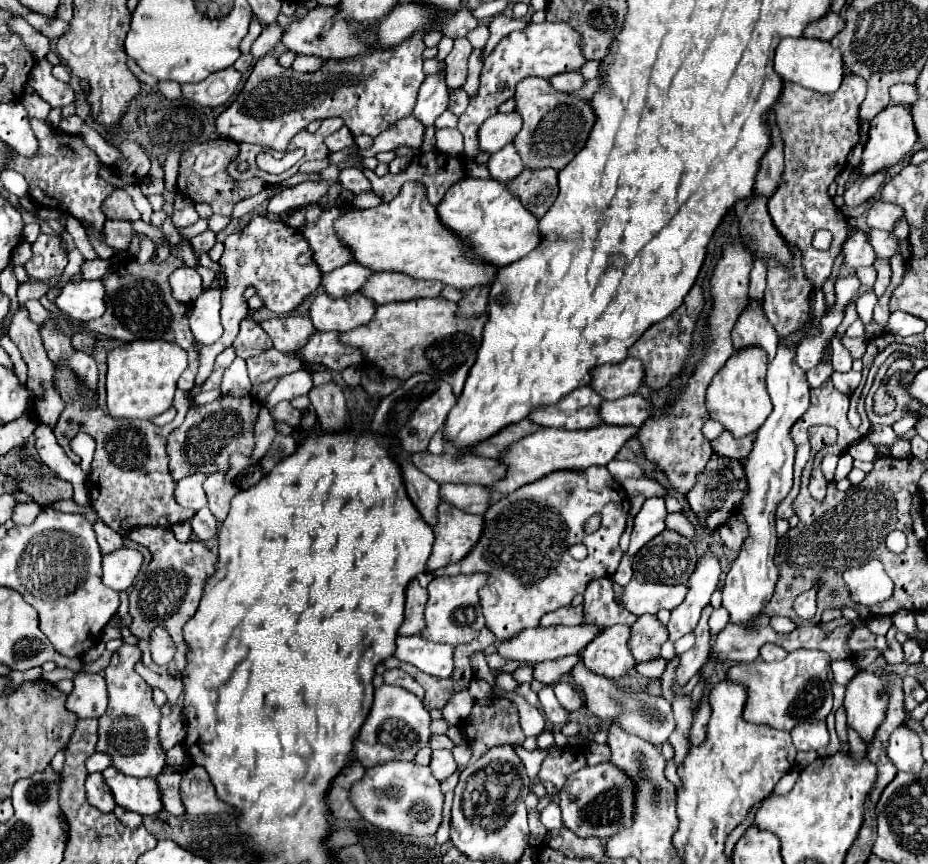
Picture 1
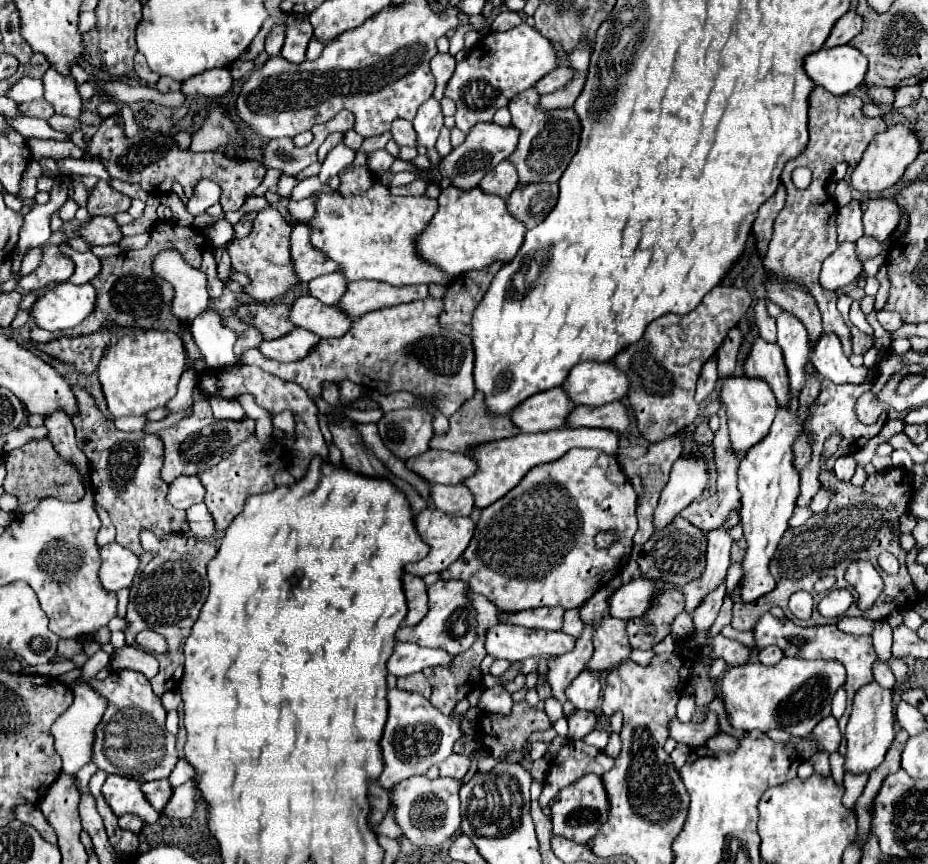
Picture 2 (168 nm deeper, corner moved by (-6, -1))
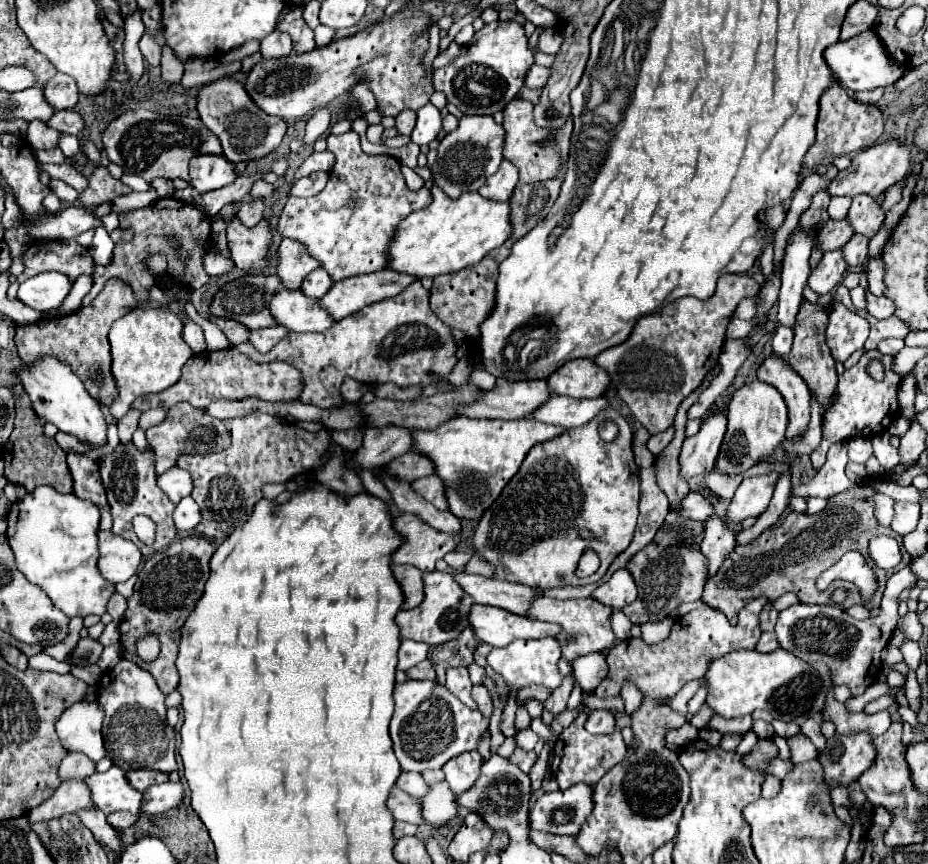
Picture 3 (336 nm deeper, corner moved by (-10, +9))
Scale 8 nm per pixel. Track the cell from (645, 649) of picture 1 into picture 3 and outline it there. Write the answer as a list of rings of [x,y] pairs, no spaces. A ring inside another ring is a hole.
[[[651,541],[645,549],[633,555],[627,569],[635,579],[639,595],[631,605],[623,607],[623,613],[639,625],[663,619],[679,605],[701,599],[703,585],[707,581],[707,559],[697,547],[669,547],[669,551],[661,551],[661,547]]]

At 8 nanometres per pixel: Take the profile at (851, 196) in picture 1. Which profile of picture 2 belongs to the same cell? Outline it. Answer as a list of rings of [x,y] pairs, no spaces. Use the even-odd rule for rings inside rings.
[[[851,199],[849,205],[839,209],[837,215],[837,233],[839,243],[843,241],[857,241],[863,237],[863,225],[861,225],[861,201]]]

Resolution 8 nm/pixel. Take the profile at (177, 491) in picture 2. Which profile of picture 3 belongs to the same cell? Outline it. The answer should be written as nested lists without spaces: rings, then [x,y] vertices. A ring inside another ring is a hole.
[[[171,467],[169,471],[165,471],[163,475],[157,477],[157,485],[163,489],[163,493],[165,493],[173,503],[179,503],[183,497],[191,495],[193,479],[191,479],[189,471],[179,469],[179,467]]]

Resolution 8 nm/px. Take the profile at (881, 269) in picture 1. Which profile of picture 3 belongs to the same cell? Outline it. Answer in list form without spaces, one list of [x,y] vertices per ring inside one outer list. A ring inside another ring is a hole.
[[[879,257],[869,259],[867,263],[867,281],[869,281],[869,291],[873,295],[883,295],[885,285],[883,285],[883,277],[885,277],[885,269]]]

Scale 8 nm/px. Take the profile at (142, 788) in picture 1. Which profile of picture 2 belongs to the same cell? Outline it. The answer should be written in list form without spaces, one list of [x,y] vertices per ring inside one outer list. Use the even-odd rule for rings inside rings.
[[[107,775],[103,795],[111,809],[115,811],[115,815],[119,817],[125,813],[133,813],[139,815],[145,823],[157,823],[161,817],[161,813],[155,811],[153,805],[149,805],[145,793],[141,793],[141,783],[129,777]]]

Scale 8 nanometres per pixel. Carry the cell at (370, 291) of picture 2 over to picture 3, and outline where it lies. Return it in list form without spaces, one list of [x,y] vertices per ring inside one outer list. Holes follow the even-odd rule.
[[[391,269],[373,271],[367,275],[357,275],[333,283],[331,289],[319,299],[319,303],[321,309],[329,313],[329,317],[339,321],[363,309],[365,305],[377,303],[387,297],[395,297],[397,293],[403,291],[403,287],[407,287],[413,281],[415,277]]]

